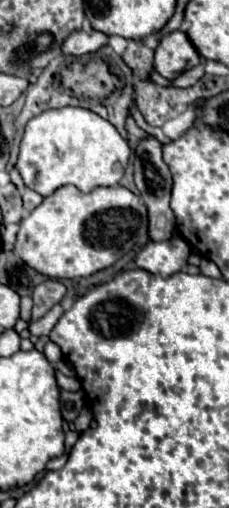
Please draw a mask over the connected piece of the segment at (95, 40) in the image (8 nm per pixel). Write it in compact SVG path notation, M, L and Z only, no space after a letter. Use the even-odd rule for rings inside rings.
M82 28L72 32L60 46L62 54L72 54L72 56L82 56L82 54L90 54L96 52L98 48L102 48L108 42L108 36L104 36L102 32L94 30L94 28Z

